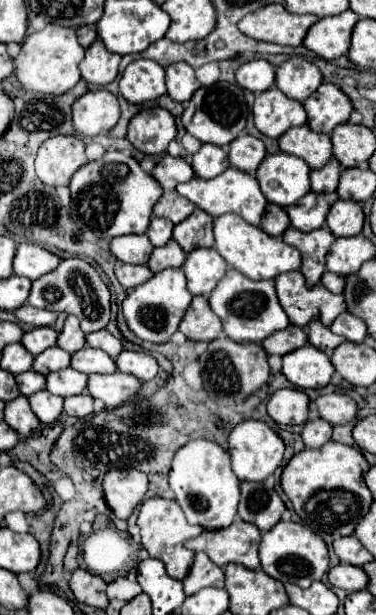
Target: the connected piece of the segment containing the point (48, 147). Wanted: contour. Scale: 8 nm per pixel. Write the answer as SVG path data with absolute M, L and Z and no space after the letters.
M53 136L45 140L35 158L35 170L47 186L69 186L71 176L87 164L85 144L77 136Z

